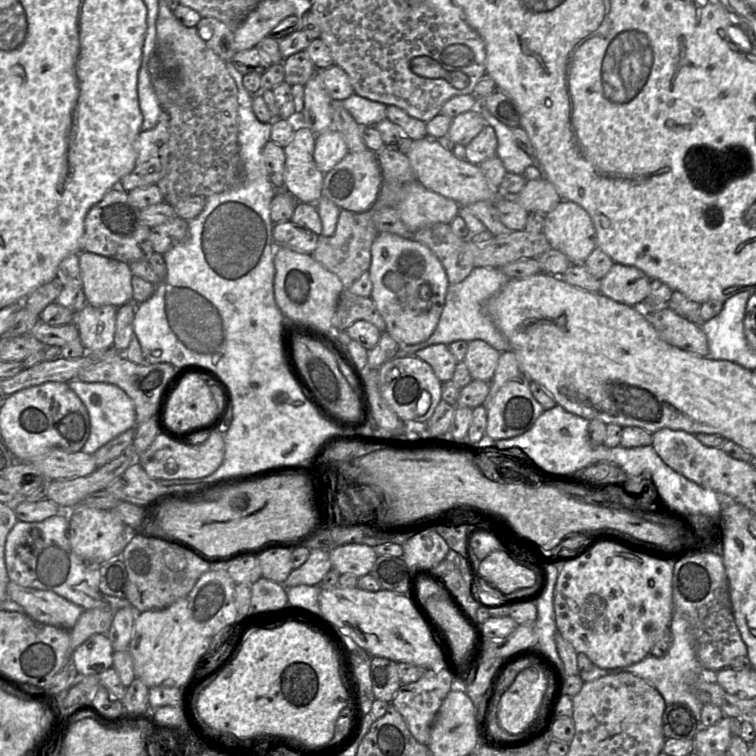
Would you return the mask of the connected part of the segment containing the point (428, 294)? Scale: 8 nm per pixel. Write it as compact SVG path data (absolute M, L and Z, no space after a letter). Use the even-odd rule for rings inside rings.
M379 233L371 246L371 299L386 323L386 332L401 346L412 346L426 341L435 331L444 308L450 285L442 263L424 244L396 234Z

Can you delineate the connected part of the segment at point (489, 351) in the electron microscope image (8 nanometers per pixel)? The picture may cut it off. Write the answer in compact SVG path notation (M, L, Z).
M483 340L470 341L463 362L472 379L490 382L497 369L500 353Z

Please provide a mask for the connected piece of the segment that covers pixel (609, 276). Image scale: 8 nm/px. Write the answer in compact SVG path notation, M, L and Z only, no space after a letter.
M614 263L601 279L599 292L614 301L641 307L650 293L651 279L634 266Z

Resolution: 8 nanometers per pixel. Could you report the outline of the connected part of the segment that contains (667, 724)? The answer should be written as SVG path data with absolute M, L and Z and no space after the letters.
M682 702L666 705L663 713L663 734L665 738L693 739L702 728L692 709Z

